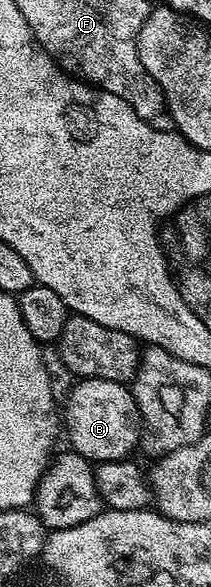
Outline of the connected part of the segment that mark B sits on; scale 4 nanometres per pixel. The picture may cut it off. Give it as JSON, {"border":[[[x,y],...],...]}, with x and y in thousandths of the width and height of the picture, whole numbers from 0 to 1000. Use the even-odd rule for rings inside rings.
{"border":[[[502,644],[365,646],[294,688],[294,729],[313,743],[322,736],[336,768],[389,773],[427,787],[611,782],[664,753],[664,704],[645,698],[621,659]]]}

